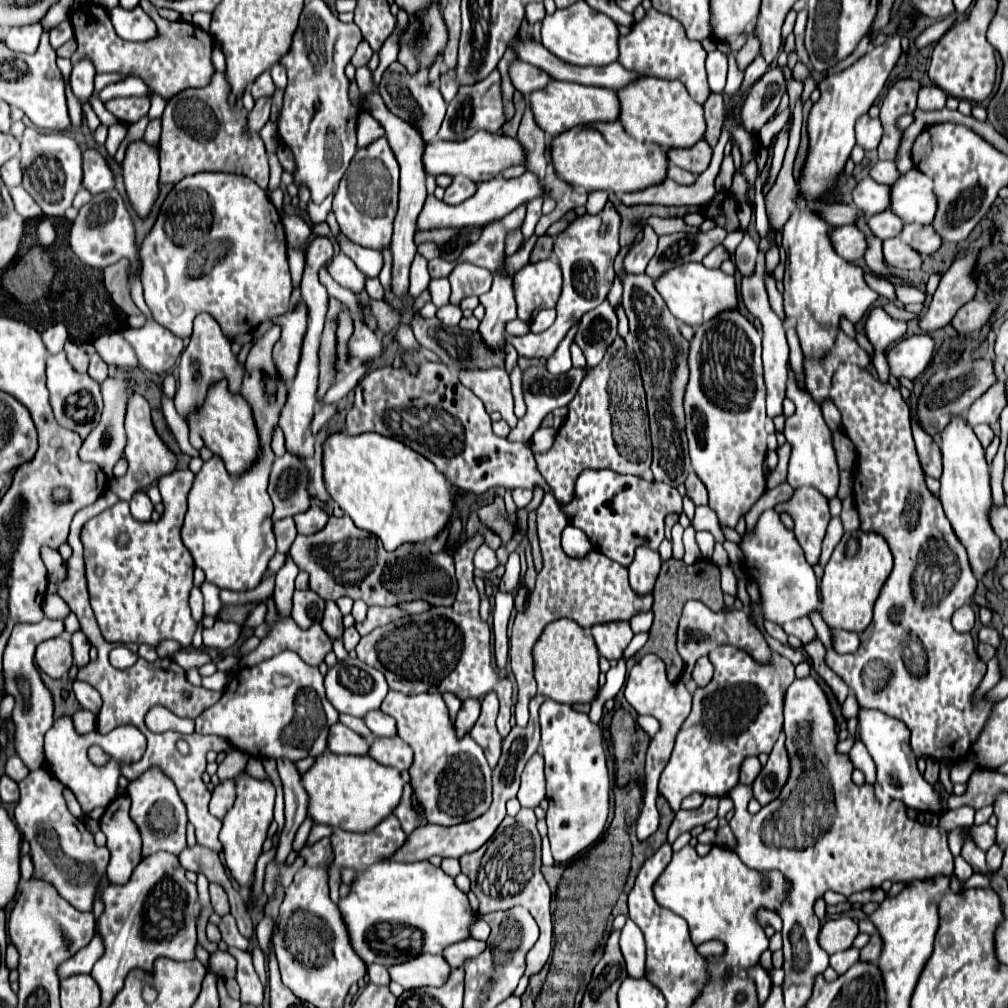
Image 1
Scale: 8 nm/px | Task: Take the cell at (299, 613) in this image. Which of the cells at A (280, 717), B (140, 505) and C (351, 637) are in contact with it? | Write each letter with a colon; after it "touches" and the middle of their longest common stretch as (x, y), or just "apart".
A: apart
B: apart
C: apart

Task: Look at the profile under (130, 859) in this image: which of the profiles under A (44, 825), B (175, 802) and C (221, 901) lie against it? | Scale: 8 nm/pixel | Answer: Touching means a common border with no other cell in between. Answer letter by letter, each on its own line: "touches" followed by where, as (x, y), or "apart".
A: touches (106, 862)
B: touches (135, 824)
C: apart

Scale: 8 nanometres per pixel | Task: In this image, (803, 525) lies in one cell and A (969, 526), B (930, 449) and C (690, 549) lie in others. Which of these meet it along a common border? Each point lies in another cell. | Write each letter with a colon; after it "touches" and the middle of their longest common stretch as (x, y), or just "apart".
A: apart
B: apart
C: apart

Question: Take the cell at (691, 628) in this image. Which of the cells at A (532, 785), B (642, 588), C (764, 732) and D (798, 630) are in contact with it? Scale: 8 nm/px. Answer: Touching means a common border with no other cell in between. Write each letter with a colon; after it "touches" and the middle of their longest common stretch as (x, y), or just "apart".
A: apart
B: apart
C: touches (745, 652)
D: apart

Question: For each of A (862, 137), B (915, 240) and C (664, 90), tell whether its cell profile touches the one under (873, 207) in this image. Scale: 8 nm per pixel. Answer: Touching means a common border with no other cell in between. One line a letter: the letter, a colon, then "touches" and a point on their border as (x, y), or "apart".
A: apart
B: apart
C: apart

